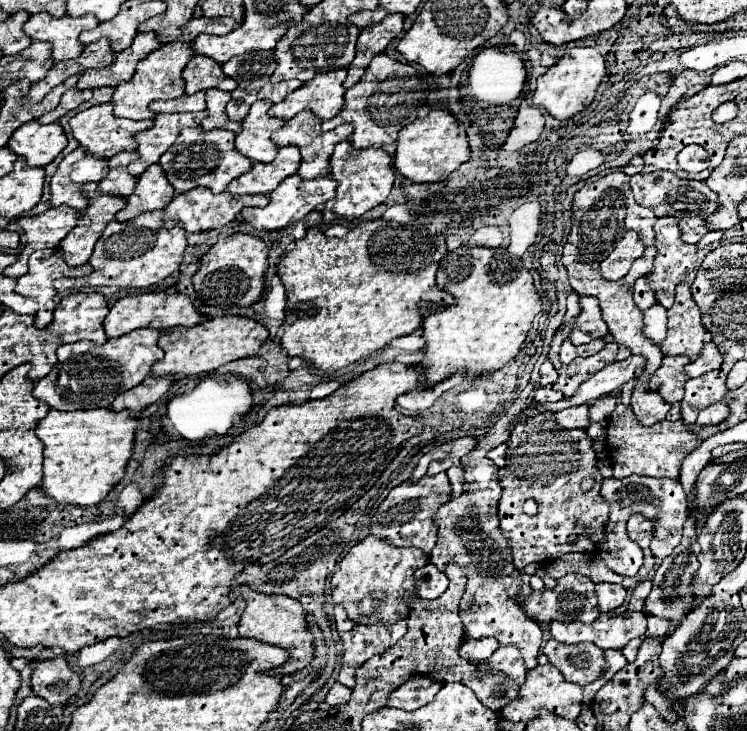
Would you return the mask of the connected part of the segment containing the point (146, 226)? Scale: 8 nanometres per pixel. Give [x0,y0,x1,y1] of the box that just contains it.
[54,212,186,293]

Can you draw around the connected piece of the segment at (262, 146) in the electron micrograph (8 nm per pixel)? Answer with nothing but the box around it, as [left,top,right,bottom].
[236,100,284,162]

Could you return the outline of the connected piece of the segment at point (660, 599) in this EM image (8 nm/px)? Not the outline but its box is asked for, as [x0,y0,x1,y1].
[644,508,700,622]

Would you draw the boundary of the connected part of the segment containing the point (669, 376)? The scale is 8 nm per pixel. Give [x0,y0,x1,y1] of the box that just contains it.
[648,356,690,404]

